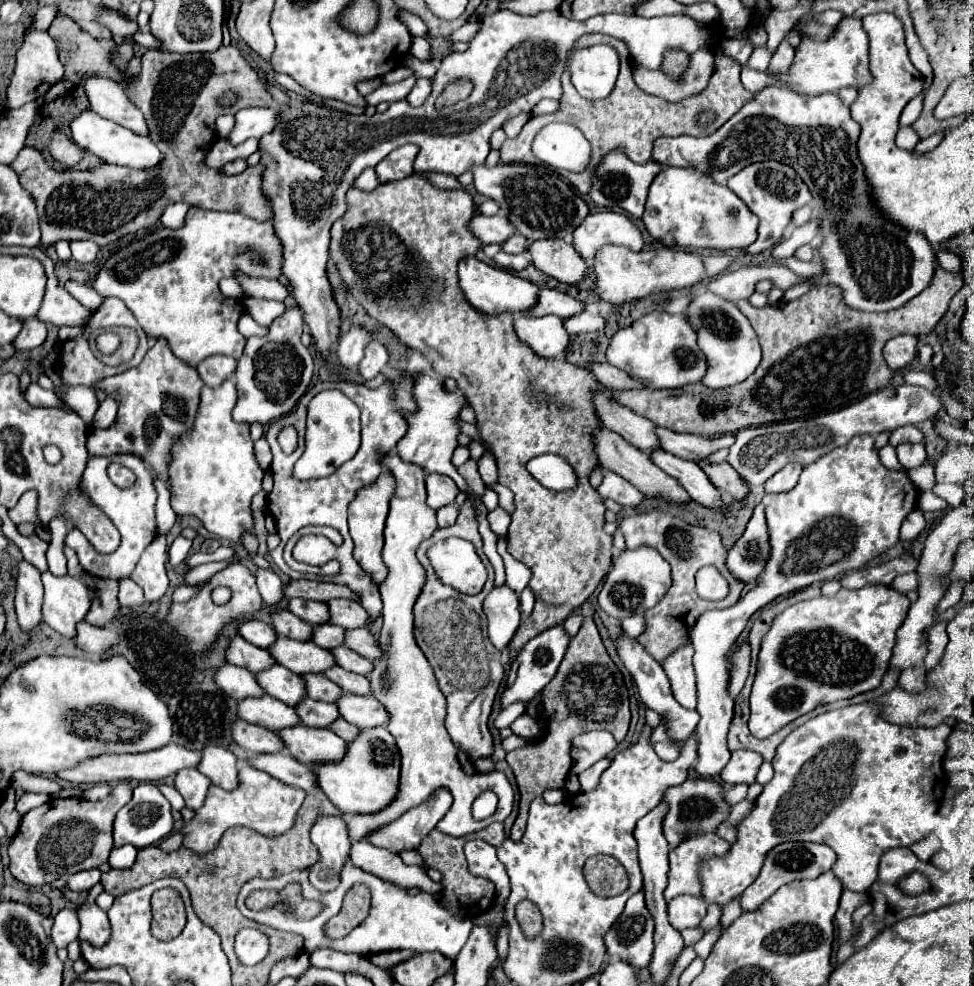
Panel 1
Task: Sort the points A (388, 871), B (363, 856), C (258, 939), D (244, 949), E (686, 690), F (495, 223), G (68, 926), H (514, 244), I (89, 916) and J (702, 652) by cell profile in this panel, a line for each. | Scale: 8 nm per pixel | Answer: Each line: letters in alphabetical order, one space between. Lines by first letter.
A B
C D
E
F
G
H
I
J

